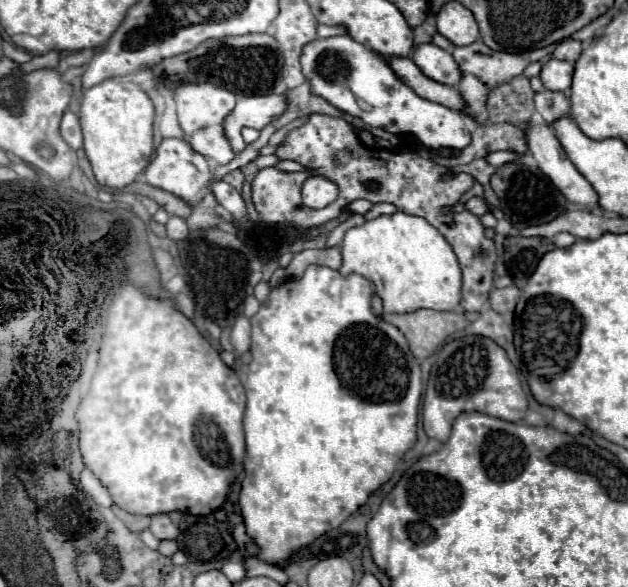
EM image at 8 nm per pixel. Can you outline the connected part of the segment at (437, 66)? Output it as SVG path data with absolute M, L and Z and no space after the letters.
M427 43L427 45L419 45L415 47L413 55L411 55L413 63L433 81L439 81L443 85L451 85L455 87L463 73L459 69L459 63L455 61L455 57L445 51L445 49L439 49L437 45L433 43Z

